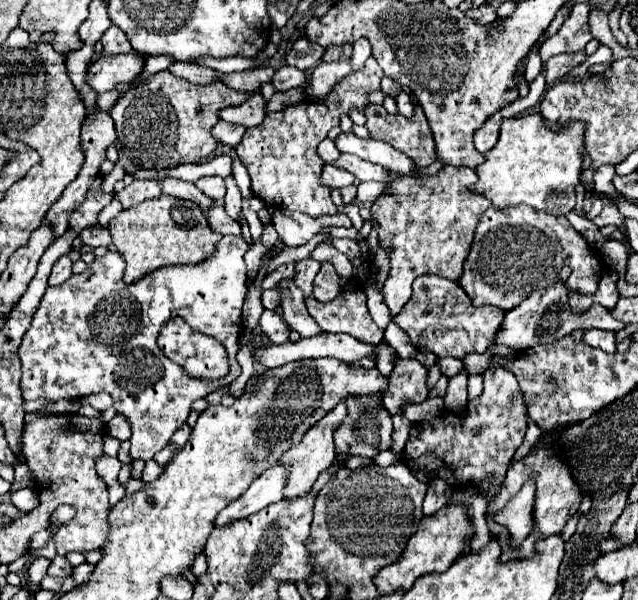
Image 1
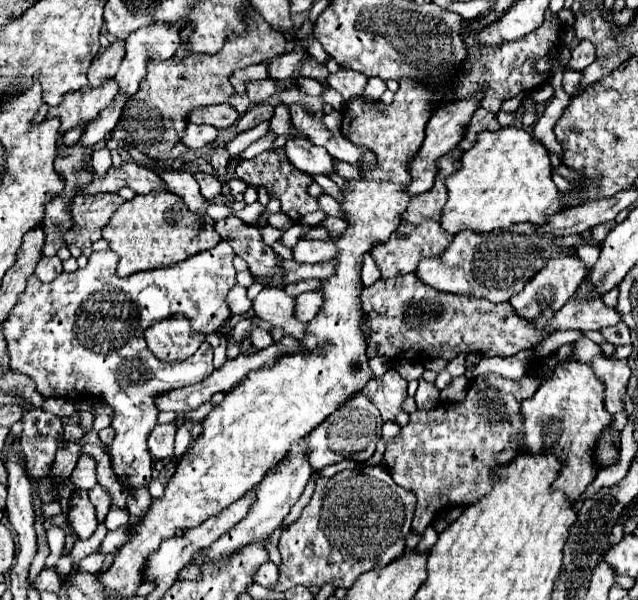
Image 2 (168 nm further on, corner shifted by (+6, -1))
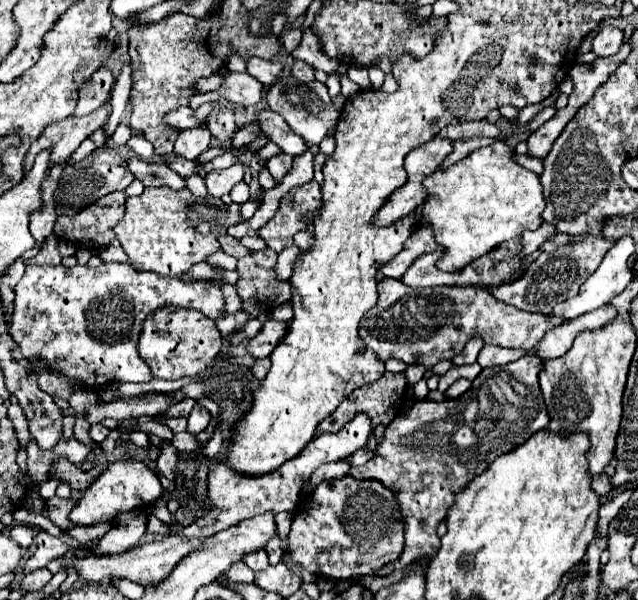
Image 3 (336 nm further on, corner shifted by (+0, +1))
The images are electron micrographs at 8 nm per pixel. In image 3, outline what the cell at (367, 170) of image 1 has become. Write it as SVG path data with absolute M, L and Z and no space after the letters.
M262 109L256 119L254 119L260 127L260 131L272 141L276 143L284 153L296 157L296 155L302 155L306 151L306 143L304 139L300 139L300 135L296 135L280 115L276 115L274 111L270 109Z

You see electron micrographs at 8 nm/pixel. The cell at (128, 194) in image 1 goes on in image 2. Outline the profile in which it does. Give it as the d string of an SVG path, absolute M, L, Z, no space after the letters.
M98 193L98 195L78 195L72 205L74 227L66 233L68 245L90 247L102 237L102 227L114 215L114 211L124 203L118 193Z

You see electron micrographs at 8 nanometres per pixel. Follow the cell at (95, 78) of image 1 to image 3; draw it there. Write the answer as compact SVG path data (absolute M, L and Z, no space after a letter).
M108 105L92 111L86 117L68 117L58 123L52 123L44 129L44 133L32 143L24 157L24 171L32 167L34 157L40 151L52 151L52 165L60 165L68 161L68 157L80 147L80 143L90 137L96 129L102 129L108 119Z

